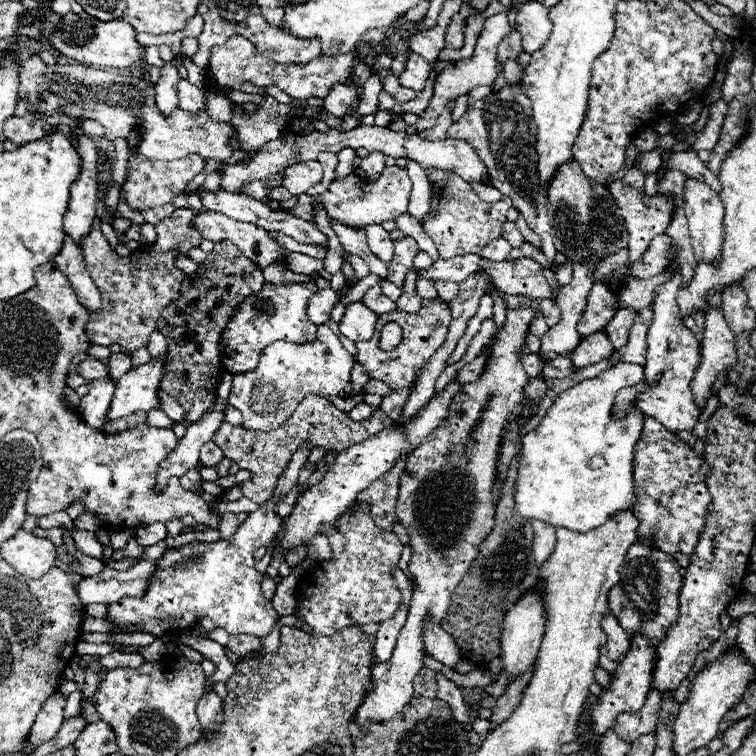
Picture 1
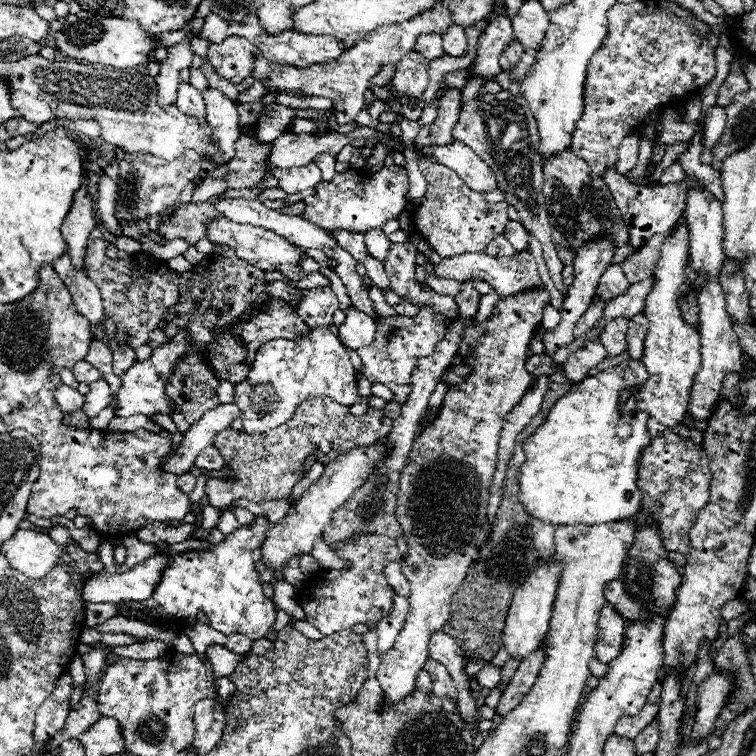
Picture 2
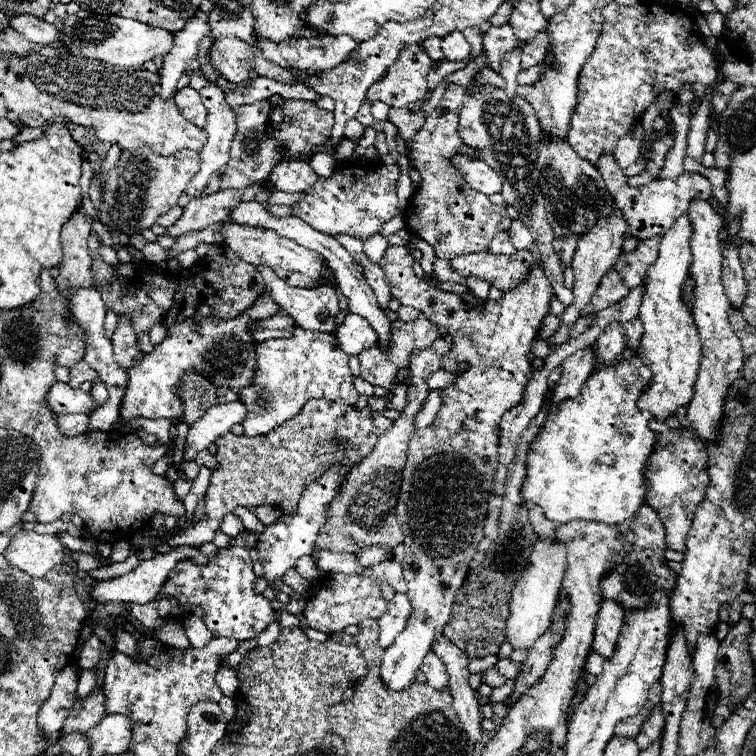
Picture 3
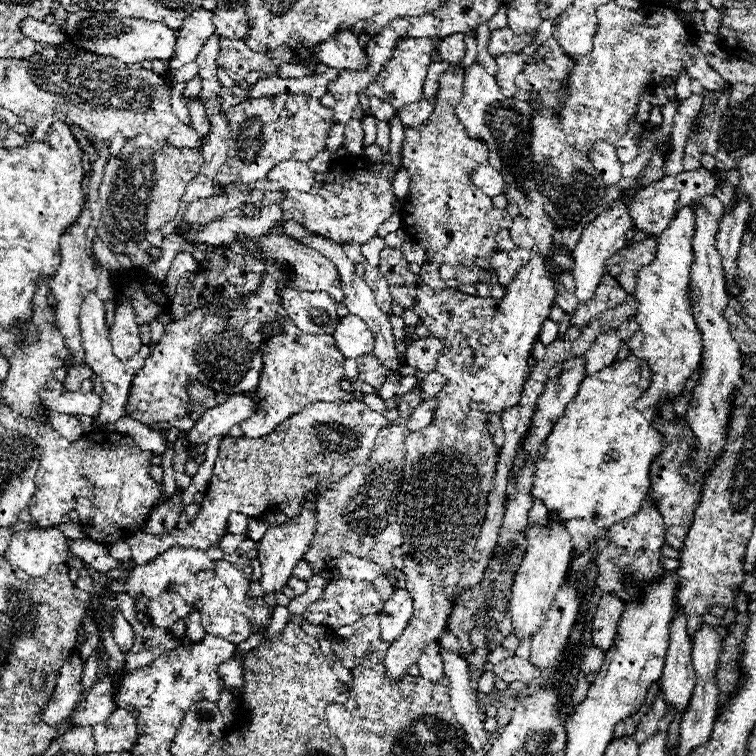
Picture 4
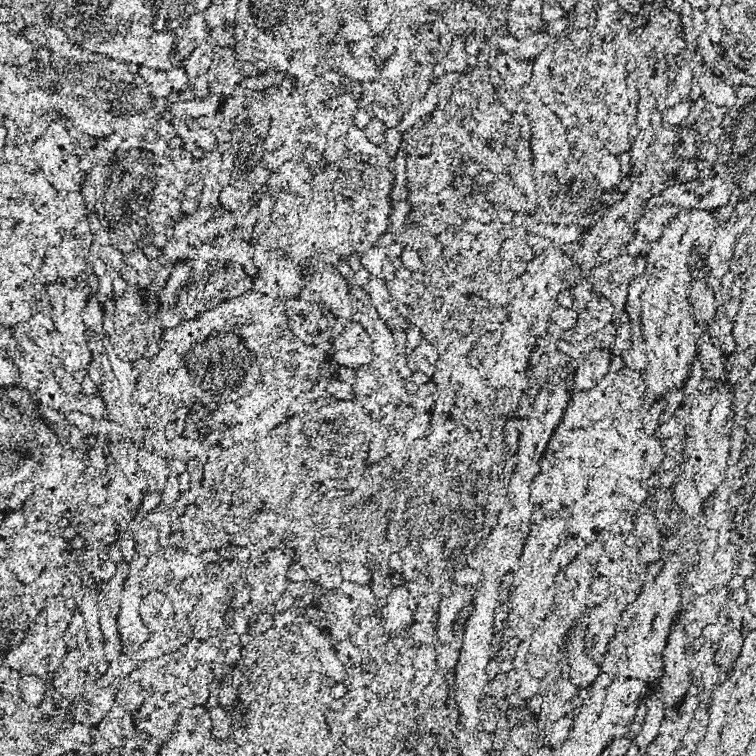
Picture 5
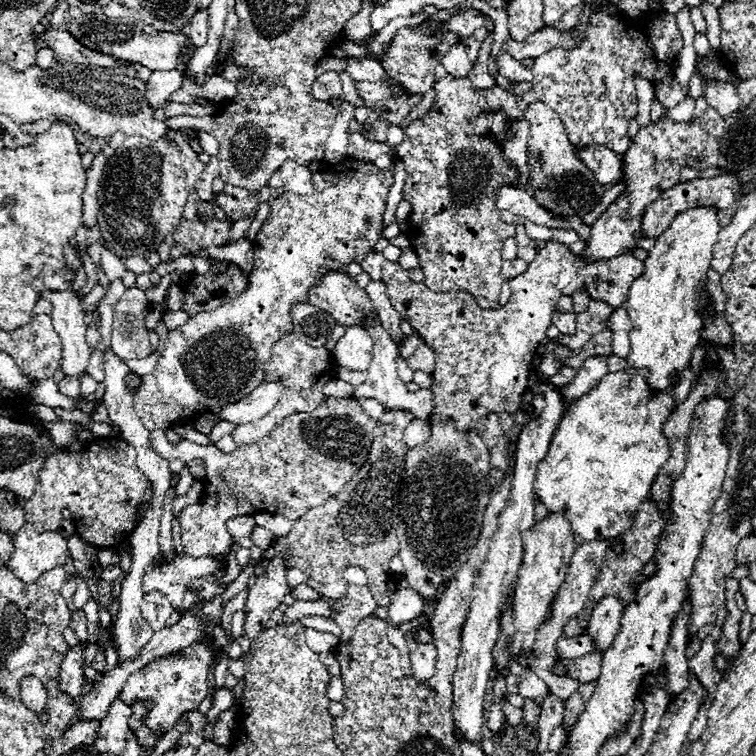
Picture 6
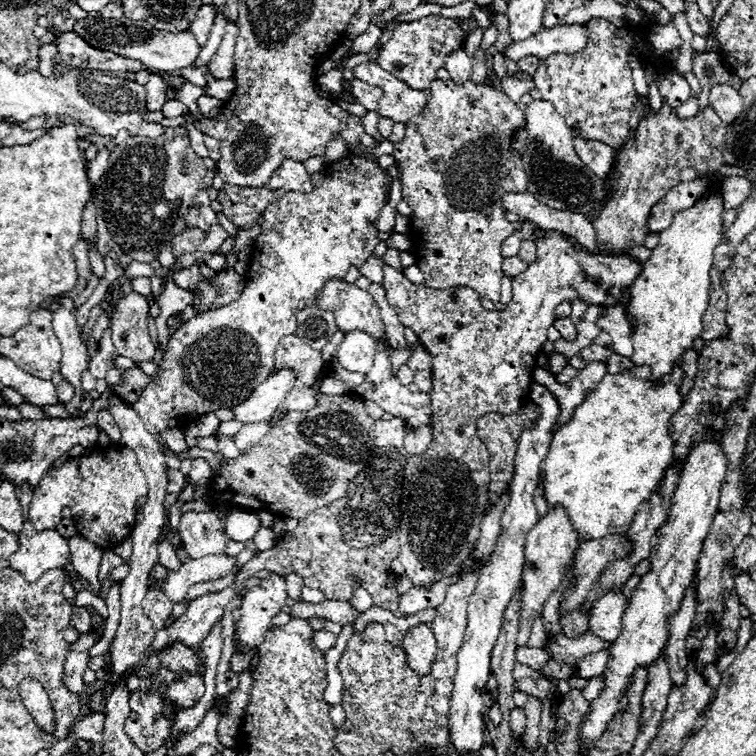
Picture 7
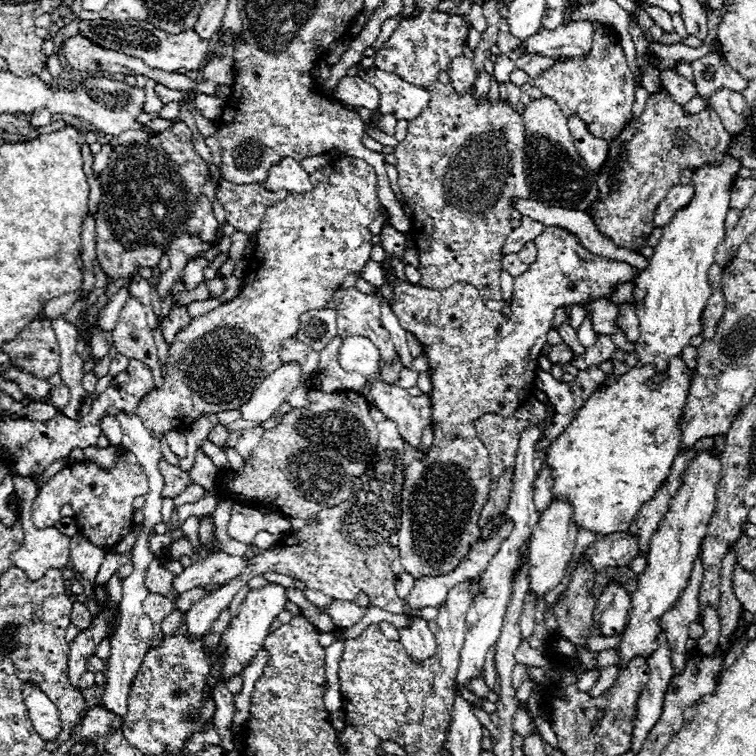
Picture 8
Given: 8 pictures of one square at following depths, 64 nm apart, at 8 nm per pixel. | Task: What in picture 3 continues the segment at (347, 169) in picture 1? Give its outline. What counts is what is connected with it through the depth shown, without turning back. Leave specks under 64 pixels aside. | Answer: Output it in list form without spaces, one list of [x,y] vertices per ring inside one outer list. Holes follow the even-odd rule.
[[[342,140],[342,142],[336,146],[336,150],[334,150],[334,158],[340,162],[340,160],[350,158],[352,152],[354,152],[354,144],[352,144],[350,140]]]

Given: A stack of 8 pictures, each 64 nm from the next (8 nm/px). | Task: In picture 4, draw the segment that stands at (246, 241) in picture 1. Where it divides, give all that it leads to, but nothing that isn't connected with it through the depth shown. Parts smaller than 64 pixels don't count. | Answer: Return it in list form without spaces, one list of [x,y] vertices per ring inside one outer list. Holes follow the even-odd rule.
[[[264,234],[260,238],[262,242],[262,250],[266,256],[272,256],[280,262],[284,262],[290,270],[290,284],[292,288],[298,288],[298,290],[310,290],[310,292],[328,292],[332,296],[332,300],[338,300],[342,302],[344,300],[344,292],[342,292],[342,284],[340,284],[340,276],[338,276],[338,270],[336,266],[332,264],[332,260],[328,260],[326,256],[322,256],[320,252],[300,244],[298,240],[292,240],[292,238],[286,238],[286,236],[274,236],[274,234]]]

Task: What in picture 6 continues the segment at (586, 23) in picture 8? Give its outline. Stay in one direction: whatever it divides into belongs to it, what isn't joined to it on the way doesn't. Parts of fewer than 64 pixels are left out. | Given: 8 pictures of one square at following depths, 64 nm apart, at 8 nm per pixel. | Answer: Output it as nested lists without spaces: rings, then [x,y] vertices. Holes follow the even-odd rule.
[[[542,28],[540,32],[528,36],[528,40],[522,42],[506,42],[504,52],[510,54],[514,60],[524,60],[524,58],[536,58],[542,56],[544,52],[550,52],[552,48],[564,48],[572,50],[580,44],[580,38],[576,36],[574,30],[556,30],[556,28]]]

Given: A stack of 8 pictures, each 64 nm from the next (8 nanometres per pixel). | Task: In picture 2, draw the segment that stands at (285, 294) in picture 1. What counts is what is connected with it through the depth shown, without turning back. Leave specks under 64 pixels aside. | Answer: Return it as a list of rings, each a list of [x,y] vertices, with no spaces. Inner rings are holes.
[[[268,298],[266,302],[270,304],[268,314],[246,316],[246,318],[240,318],[238,324],[234,324],[234,332],[240,334],[248,350],[246,362],[254,362],[254,354],[262,344],[276,338],[294,340],[302,334],[308,334],[310,330],[288,304],[274,298]]]

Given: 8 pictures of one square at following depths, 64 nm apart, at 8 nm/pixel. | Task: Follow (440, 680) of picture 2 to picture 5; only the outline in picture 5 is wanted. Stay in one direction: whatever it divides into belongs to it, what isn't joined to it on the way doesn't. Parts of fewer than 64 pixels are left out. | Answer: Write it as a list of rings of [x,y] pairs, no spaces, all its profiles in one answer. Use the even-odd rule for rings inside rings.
[[[426,646],[426,648],[420,648],[420,652],[416,652],[416,660],[414,666],[416,666],[416,682],[424,684],[424,682],[430,682],[430,678],[438,671],[438,654],[434,651],[432,646]]]

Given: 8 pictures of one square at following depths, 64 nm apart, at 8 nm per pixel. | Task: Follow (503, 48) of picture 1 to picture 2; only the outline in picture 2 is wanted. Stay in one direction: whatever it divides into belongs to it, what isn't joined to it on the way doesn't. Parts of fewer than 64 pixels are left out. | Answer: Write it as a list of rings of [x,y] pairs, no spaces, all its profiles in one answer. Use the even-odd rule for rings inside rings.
[[[514,40],[514,42],[502,52],[502,56],[500,56],[500,66],[502,66],[502,70],[504,70],[504,72],[512,70],[512,68],[516,66],[516,62],[520,60],[522,52],[524,52],[524,46],[522,46],[518,40]]]

